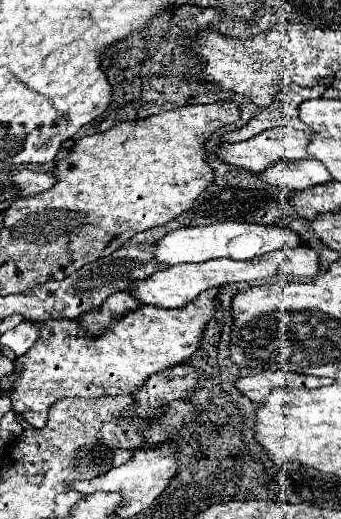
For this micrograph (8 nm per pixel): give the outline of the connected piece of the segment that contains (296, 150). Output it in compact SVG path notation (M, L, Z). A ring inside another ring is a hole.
M275 127L275 129L267 129L267 131L259 133L257 137L241 141L241 143L223 143L221 149L217 151L217 155L221 161L227 161L231 165L245 167L251 171L263 171L281 159L285 159L285 161L313 159L313 157L307 157L307 141L311 141L311 135L305 131L297 131L291 127Z

